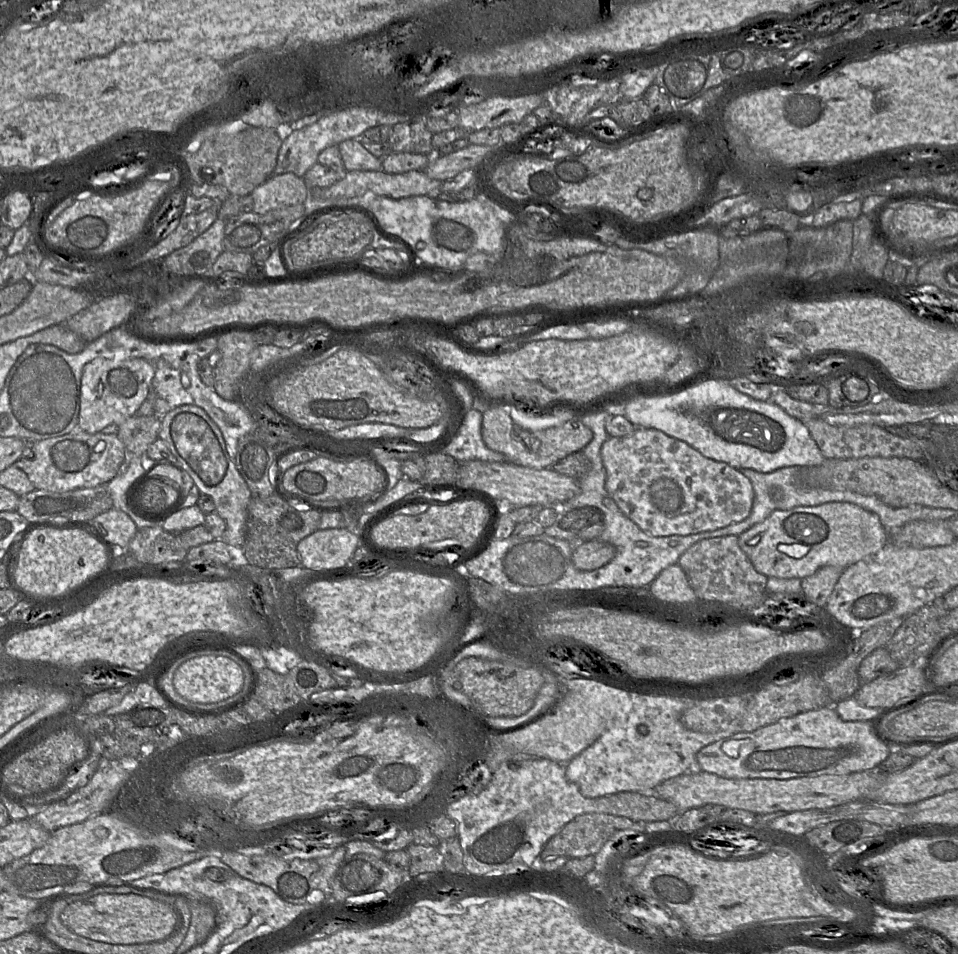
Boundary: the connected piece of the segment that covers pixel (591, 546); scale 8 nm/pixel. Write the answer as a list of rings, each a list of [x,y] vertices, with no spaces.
[[[589,540],[573,547],[572,563],[582,571],[592,571],[608,564],[616,555],[616,548],[605,541]]]

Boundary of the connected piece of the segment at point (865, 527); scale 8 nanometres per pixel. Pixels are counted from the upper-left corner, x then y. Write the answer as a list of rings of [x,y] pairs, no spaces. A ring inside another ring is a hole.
[[[829,502],[816,506],[799,506],[774,510],[762,522],[738,536],[738,545],[754,569],[767,576],[803,579],[824,566],[846,568],[881,550],[889,542],[889,532],[877,514],[849,502]]]

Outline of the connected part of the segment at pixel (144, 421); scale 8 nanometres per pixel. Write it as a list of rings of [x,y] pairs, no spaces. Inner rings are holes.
[[[135,415],[118,426],[117,435],[129,453],[144,456],[147,448],[159,438],[160,429],[160,417]]]

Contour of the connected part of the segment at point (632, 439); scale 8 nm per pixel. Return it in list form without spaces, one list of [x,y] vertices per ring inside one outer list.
[[[636,428],[635,431],[625,437],[608,437],[601,448],[601,458],[606,470],[606,490],[615,501],[623,514],[632,520],[642,530],[655,537],[670,535],[689,535],[704,531],[716,530],[746,519],[752,509],[754,491],[750,480],[738,469],[724,462],[718,462],[703,456],[699,451],[686,442],[670,437],[665,433],[653,428]]]

